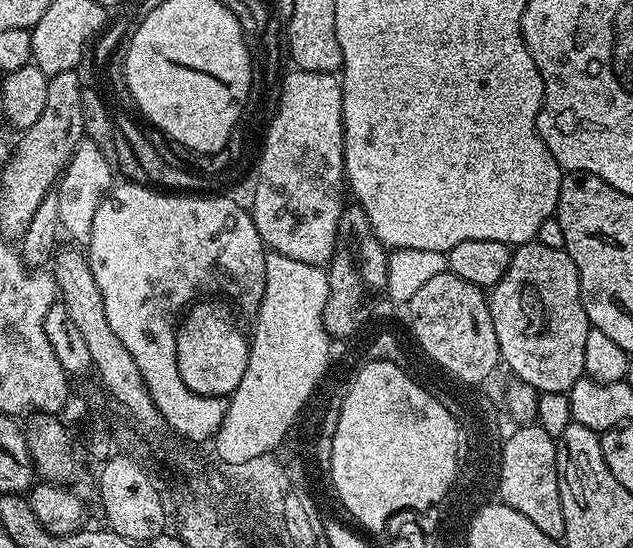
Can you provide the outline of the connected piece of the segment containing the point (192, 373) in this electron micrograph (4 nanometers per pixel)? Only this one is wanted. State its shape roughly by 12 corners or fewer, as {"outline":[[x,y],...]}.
{"outline":[[201,299],[176,330],[182,383],[227,398],[249,338],[227,304]]}

